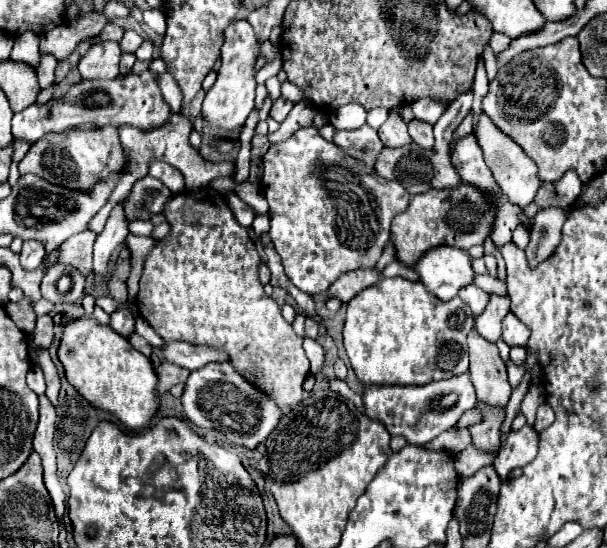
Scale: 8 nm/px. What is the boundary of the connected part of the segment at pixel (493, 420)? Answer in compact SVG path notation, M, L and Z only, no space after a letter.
M478 402L484 412L484 422L470 426L472 444L482 452L498 452L500 448L500 426L504 422L504 412L500 408L490 408Z

